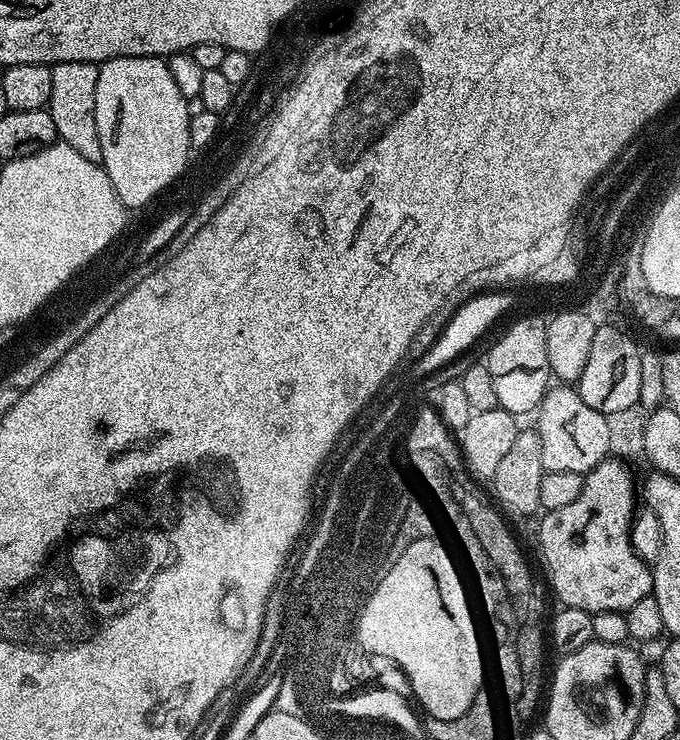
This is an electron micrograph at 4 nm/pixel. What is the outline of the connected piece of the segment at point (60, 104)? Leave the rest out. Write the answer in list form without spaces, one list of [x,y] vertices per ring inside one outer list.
[[[62,62],[51,65],[50,98],[46,105],[50,118],[54,118],[54,130],[59,143],[78,150],[86,162],[100,164],[102,142],[98,142],[98,122],[94,122],[94,90],[98,90],[97,65],[90,62]]]

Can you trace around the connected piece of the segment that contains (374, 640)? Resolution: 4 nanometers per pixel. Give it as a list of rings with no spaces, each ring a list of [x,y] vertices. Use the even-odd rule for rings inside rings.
[[[414,540],[397,555],[392,568],[364,601],[355,627],[362,633],[364,644],[376,655],[381,655],[385,662],[392,663],[393,660],[404,671],[403,679],[412,688],[412,696],[420,699],[429,717],[450,720],[458,718],[471,706],[486,674],[480,661],[480,644],[472,629],[472,619],[474,613],[468,608],[462,586],[458,586],[447,573],[430,542]]]

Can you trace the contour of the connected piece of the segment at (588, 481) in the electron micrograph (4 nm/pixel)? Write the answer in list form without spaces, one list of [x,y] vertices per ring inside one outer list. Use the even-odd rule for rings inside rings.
[[[609,458],[602,461],[591,472],[584,477],[584,486],[582,494],[570,502],[570,506],[562,506],[562,510],[554,510],[553,512],[544,512],[542,518],[544,521],[540,524],[540,552],[544,555],[544,568],[548,571],[548,580],[552,583],[552,588],[556,591],[559,602],[565,608],[581,608],[590,613],[597,612],[622,612],[627,613],[628,608],[632,608],[635,604],[646,601],[652,594],[652,568],[644,565],[644,560],[640,556],[636,556],[636,548],[632,545],[632,515],[636,512],[636,496],[638,500],[638,484],[632,481],[632,472],[620,460]]]

